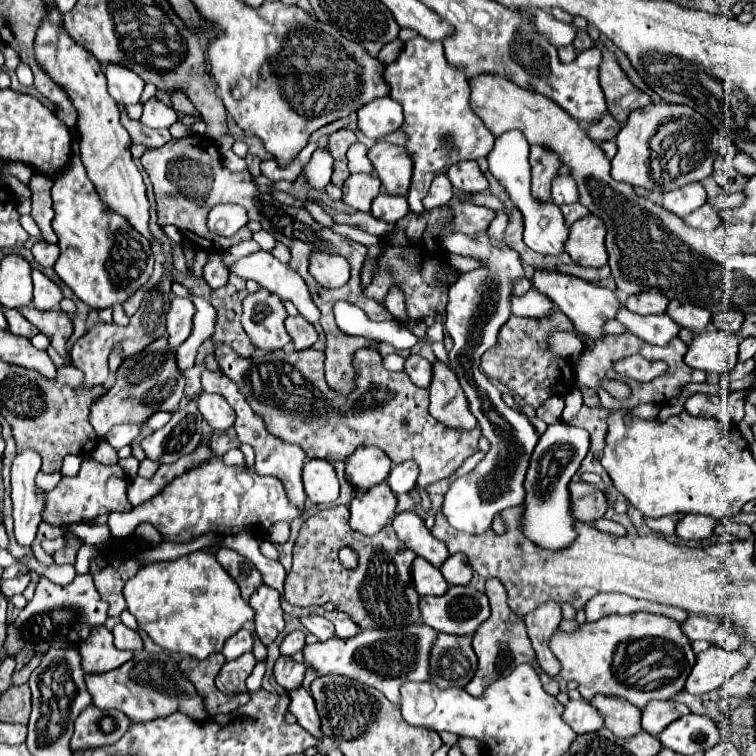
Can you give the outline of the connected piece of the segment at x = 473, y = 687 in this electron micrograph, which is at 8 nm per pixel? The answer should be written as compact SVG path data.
M488 578L486 580L486 596L490 598L490 608L492 614L486 622L480 624L480 628L474 634L472 640L472 648L478 656L478 670L474 674L474 678L464 686L464 690L472 696L480 696L484 692L484 686L496 682L500 676L508 676L516 664L532 664L536 668L536 656L524 626L524 620L518 618L510 606L506 604L506 590L504 586L500 586L500 580L496 578Z

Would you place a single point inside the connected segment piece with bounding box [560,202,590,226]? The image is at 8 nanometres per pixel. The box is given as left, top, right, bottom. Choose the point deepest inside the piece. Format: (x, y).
(572, 212)

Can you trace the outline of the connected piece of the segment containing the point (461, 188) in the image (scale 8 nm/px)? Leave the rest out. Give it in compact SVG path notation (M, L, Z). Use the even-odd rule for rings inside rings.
M458 162L456 166L450 166L446 172L448 180L452 182L456 192L484 192L488 188L488 180L480 172L476 162Z

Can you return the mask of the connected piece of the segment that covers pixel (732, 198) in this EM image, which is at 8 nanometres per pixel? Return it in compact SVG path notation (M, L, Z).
M742 192L720 194L712 199L707 199L707 202L712 204L718 210L724 210L725 208L732 208L740 206L745 200L745 195Z

